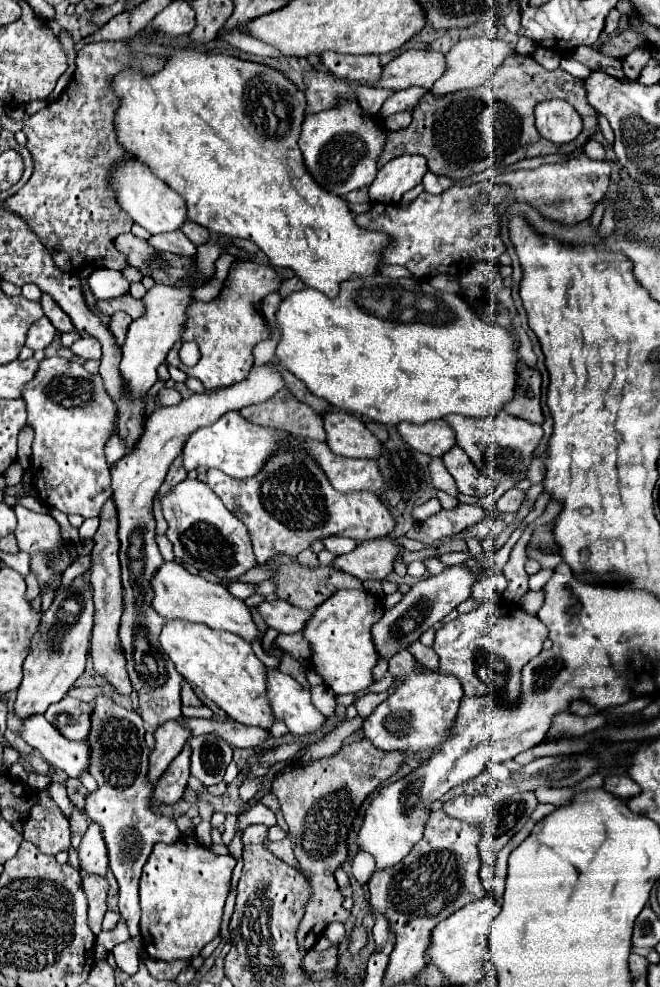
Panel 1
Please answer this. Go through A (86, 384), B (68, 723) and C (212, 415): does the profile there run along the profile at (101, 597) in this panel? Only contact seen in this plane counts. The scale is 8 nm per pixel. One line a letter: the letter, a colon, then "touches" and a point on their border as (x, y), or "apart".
A: touches (102, 506)
B: apart
C: touches (119, 639)

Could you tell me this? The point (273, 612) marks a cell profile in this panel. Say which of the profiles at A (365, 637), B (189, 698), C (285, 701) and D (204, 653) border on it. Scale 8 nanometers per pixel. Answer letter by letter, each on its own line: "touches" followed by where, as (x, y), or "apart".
A: touches (307, 622)
B: apart
C: apart
D: apart

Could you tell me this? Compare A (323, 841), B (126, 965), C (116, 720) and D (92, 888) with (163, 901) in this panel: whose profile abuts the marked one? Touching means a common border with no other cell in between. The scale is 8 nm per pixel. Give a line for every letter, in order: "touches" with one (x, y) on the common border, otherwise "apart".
A: apart
B: touches (141, 939)
C: touches (141, 875)
D: apart

